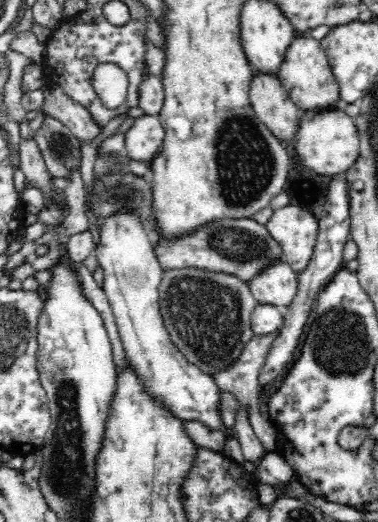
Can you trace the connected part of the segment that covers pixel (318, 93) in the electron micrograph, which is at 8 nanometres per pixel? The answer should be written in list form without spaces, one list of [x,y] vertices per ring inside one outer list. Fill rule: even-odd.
[[[297,35],[285,51],[285,59],[280,66],[277,77],[281,85],[288,91],[293,103],[301,110],[313,111],[330,109],[331,107],[343,108],[343,101],[339,95],[337,79],[334,78],[327,54],[321,42],[310,35]]]

